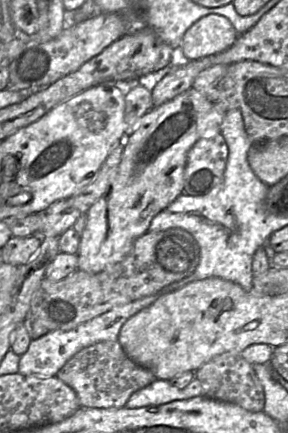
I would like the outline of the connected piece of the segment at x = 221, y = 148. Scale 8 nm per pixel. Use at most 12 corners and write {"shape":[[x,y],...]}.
{"shape":[[220,133],[187,155],[183,193],[203,195],[224,178],[228,145]]}

